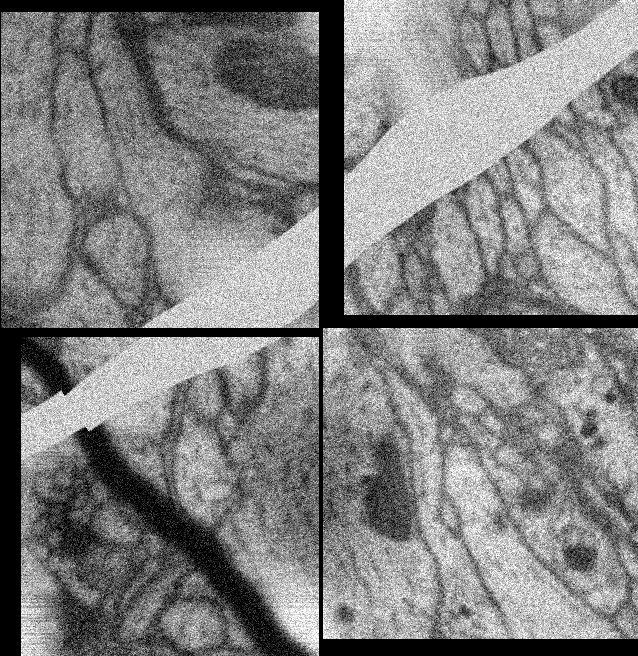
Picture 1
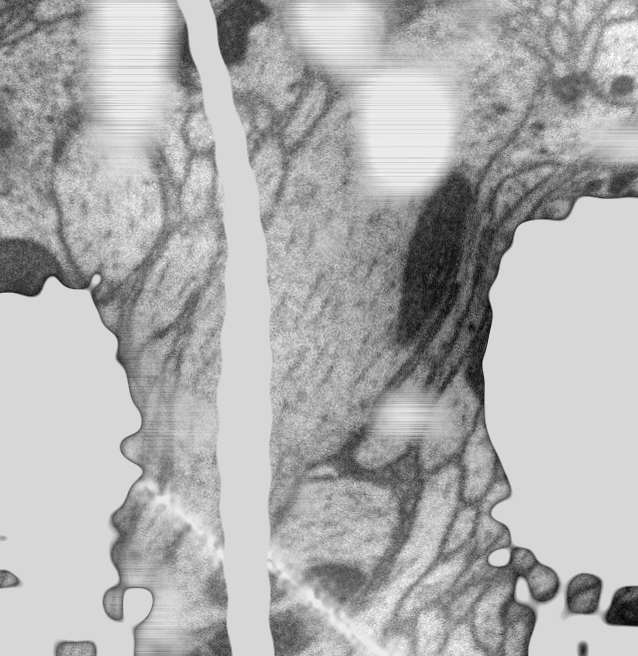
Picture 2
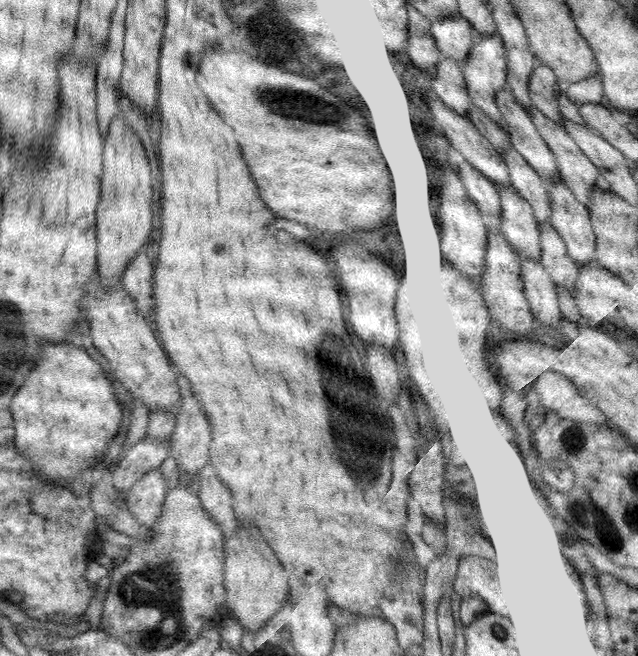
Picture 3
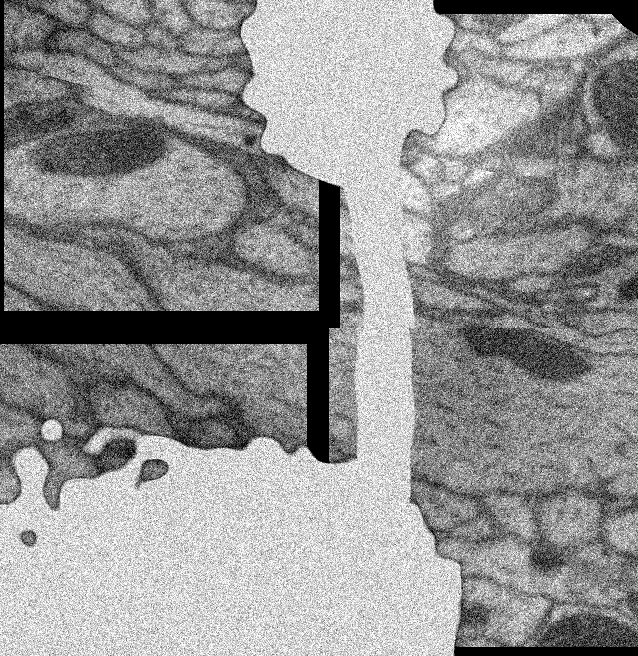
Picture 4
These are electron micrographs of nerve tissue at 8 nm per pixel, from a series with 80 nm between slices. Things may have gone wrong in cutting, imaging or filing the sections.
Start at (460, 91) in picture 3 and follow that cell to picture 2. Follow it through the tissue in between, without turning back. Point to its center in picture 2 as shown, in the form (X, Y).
(431, 626)

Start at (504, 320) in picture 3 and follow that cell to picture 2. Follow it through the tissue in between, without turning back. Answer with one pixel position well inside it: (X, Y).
(480, 451)

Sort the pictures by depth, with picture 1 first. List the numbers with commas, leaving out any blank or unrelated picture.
1, 4, 2, 3

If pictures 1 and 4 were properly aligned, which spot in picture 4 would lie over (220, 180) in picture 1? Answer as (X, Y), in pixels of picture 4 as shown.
(151, 268)

